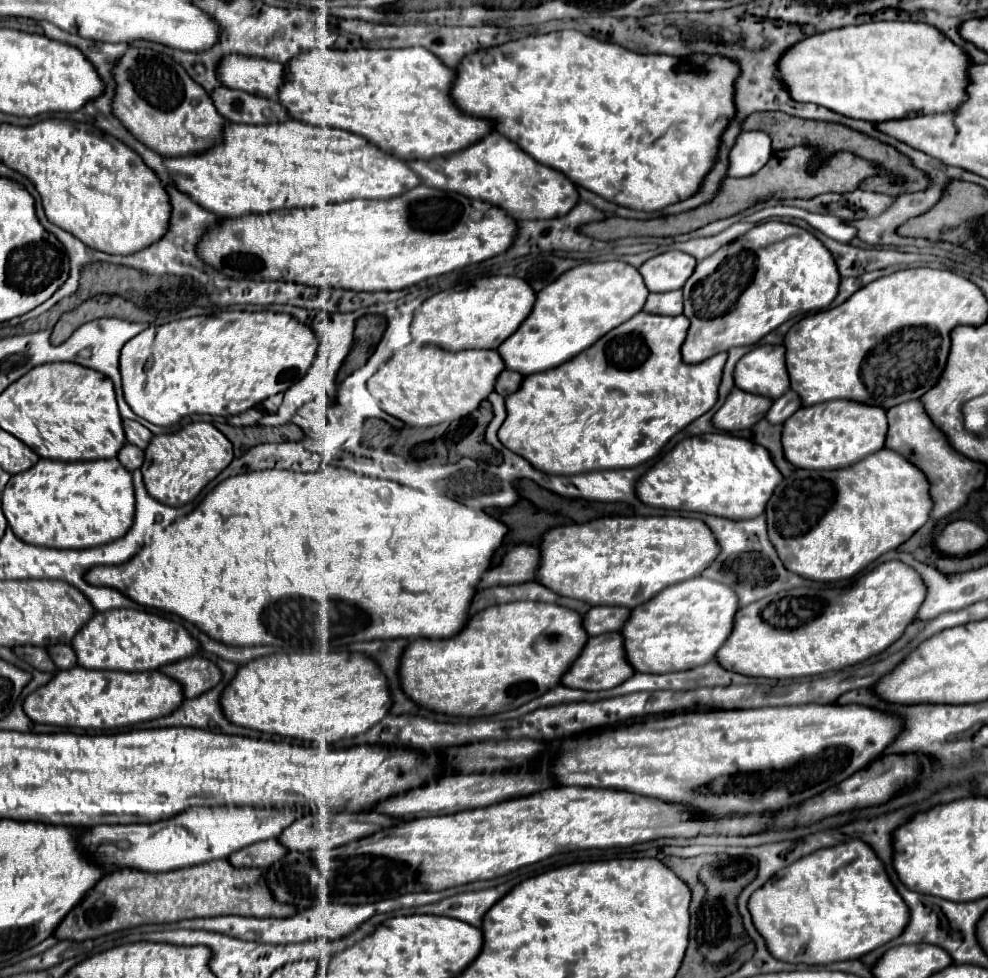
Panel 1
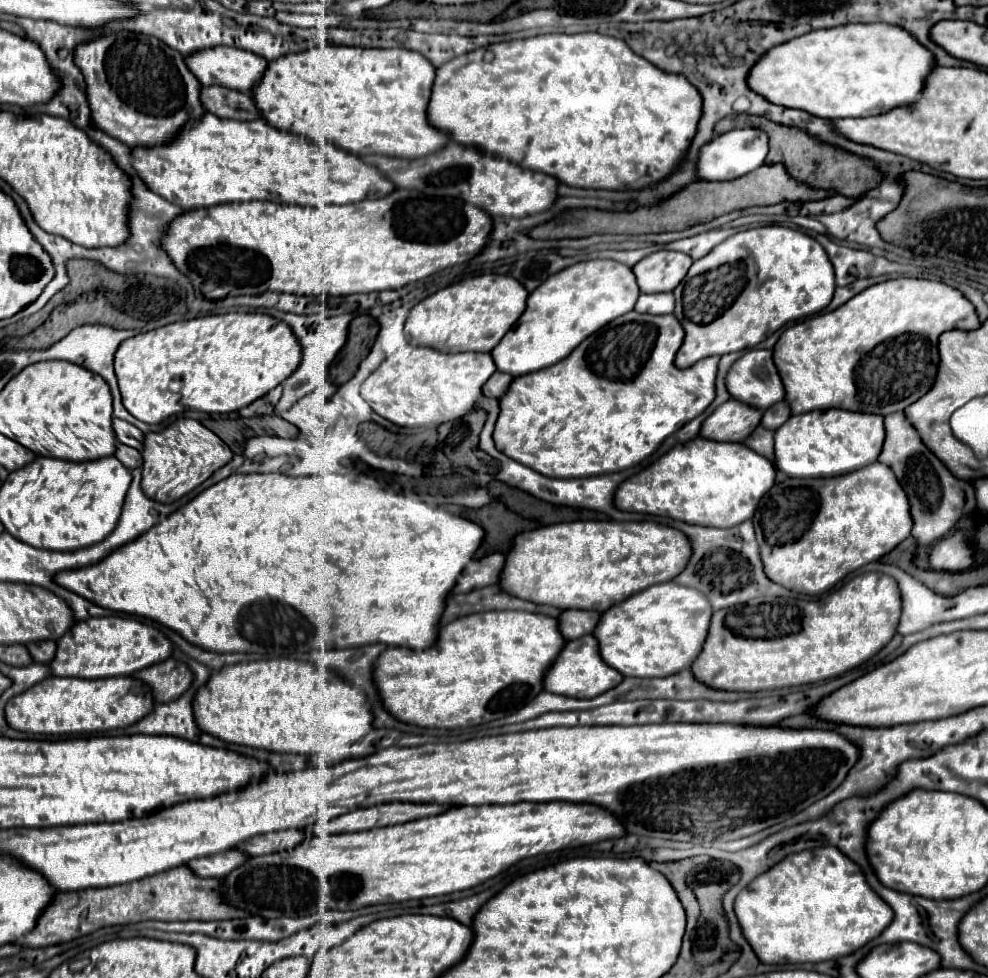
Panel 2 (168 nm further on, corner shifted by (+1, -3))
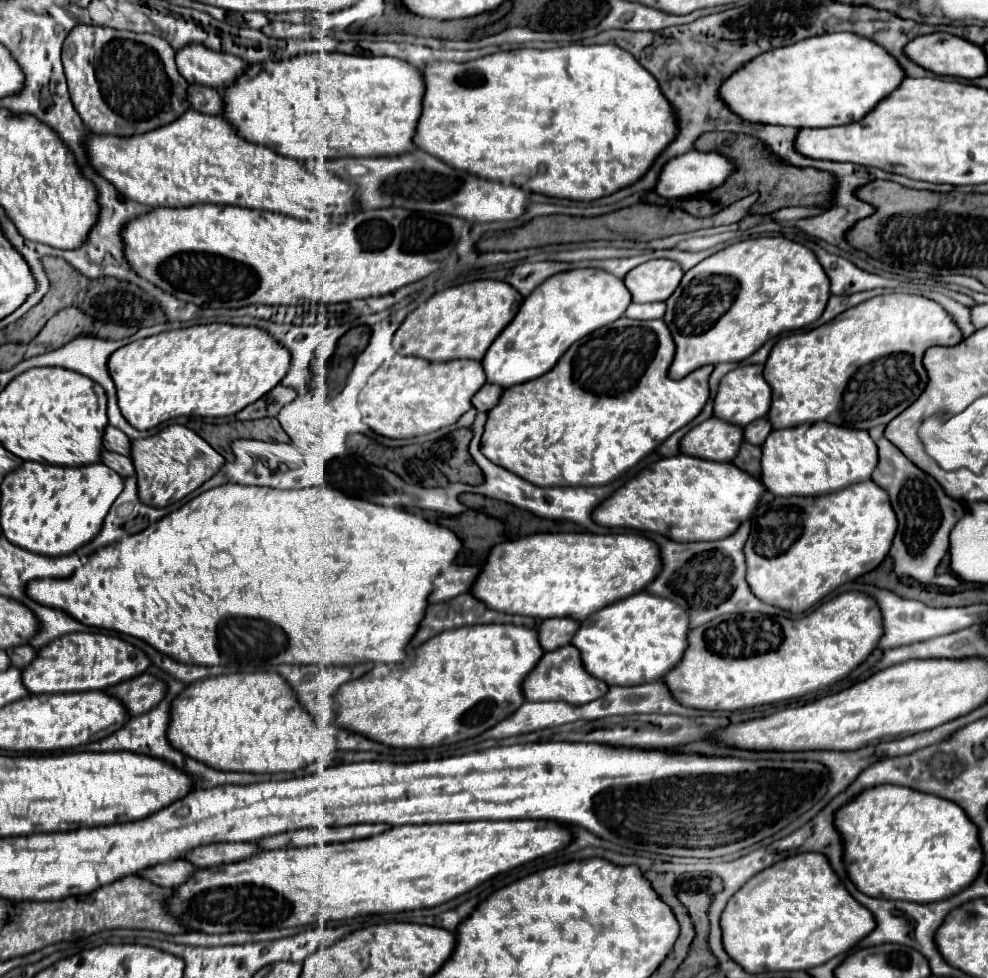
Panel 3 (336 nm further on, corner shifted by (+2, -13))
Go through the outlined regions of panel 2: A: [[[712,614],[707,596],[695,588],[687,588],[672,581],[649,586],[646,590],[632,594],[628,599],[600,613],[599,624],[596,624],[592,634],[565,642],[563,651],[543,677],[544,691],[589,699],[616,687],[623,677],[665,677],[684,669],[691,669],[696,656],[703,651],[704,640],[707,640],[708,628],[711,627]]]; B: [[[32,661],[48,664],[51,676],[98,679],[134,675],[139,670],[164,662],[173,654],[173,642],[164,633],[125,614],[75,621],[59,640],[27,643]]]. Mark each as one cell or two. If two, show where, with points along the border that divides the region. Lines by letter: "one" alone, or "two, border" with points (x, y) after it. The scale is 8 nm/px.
A: two, border (591, 634), (598, 642), (599, 655), (622, 677)
B: two, border (55, 641), (55, 651), (48, 662), (49, 664)

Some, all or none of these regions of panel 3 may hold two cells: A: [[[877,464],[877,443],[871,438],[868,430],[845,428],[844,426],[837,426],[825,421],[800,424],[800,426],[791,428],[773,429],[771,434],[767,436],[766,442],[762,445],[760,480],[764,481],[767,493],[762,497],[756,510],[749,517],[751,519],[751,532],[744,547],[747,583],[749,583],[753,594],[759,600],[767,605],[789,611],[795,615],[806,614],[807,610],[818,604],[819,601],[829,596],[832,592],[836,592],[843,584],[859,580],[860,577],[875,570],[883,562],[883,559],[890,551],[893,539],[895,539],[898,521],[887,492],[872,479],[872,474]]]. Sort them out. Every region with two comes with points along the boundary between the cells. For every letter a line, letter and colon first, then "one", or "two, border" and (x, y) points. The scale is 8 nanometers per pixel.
A: two, border (871, 479), (851, 483), (836, 491), (820, 495), (779, 496), (767, 492)

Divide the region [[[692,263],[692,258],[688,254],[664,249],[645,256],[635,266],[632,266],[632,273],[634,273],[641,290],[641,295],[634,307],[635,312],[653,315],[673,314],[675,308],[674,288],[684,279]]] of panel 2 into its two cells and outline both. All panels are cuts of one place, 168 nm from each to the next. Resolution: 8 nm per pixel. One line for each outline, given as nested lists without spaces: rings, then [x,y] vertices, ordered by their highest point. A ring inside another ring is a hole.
[[[664,249],[645,256],[631,270],[641,293],[654,294],[674,291],[692,263],[688,254]]]
[[[673,291],[662,293],[641,293],[634,307],[635,312],[667,315],[673,314],[675,308],[675,297]]]

